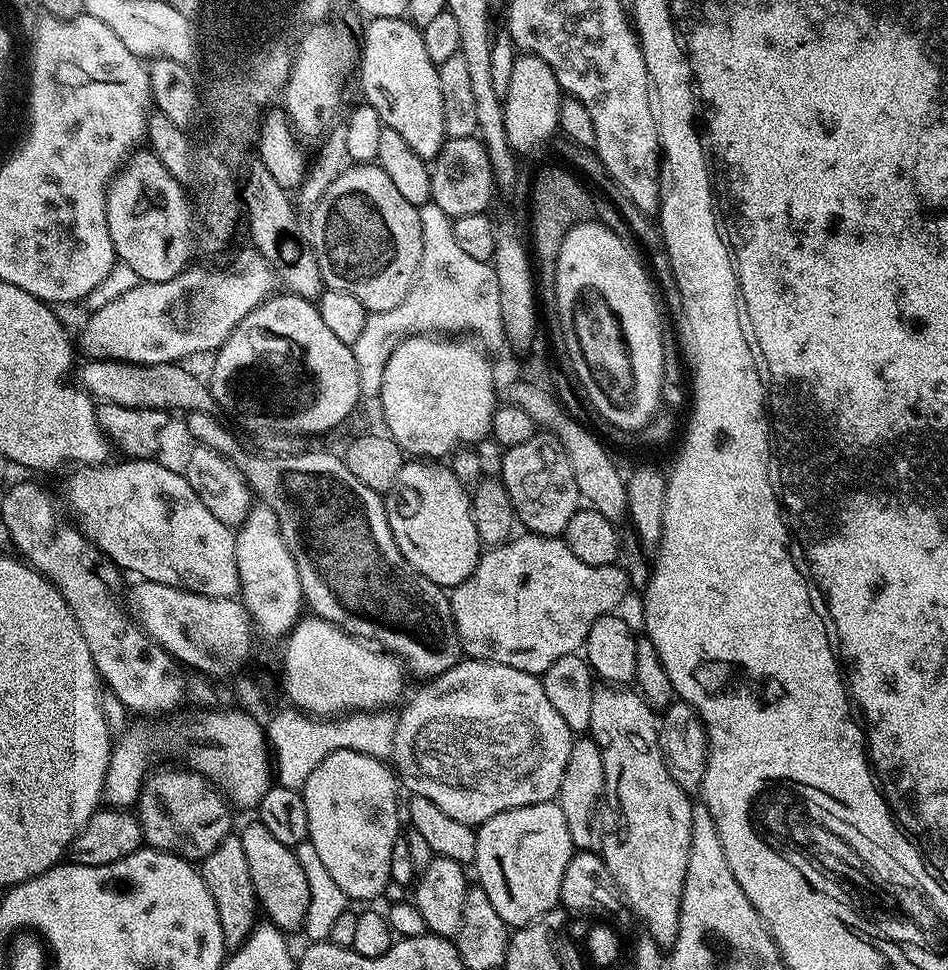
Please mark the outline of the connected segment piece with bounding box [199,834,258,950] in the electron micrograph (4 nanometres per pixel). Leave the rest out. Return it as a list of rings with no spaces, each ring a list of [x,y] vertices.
[[[229,834],[219,846],[199,865],[200,877],[206,882],[214,902],[218,906],[218,922],[222,922],[222,938],[229,949],[235,950],[244,943],[248,933],[258,923],[258,905],[254,894],[254,882],[250,882],[250,866],[246,866],[246,854],[242,850],[239,835]]]

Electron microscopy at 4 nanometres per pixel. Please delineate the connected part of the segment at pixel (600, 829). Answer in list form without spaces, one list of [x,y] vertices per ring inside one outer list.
[[[591,738],[573,739],[570,759],[566,761],[566,774],[562,774],[558,803],[562,814],[566,814],[566,830],[570,830],[573,849],[581,852],[599,852],[604,841],[605,813],[596,812],[596,807],[601,807],[604,794],[604,767],[600,750]]]

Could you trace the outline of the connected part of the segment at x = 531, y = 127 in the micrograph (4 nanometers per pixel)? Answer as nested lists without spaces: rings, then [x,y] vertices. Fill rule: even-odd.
[[[527,54],[517,55],[514,70],[511,71],[509,90],[503,98],[506,134],[517,154],[536,152],[560,127],[559,112],[562,101],[560,83],[554,78],[554,70],[542,62],[542,58]]]

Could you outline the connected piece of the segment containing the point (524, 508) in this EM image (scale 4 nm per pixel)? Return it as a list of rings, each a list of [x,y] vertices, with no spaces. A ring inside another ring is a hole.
[[[535,434],[521,445],[505,447],[500,460],[500,473],[498,479],[504,485],[506,494],[510,496],[513,510],[516,511],[516,519],[521,525],[525,524],[527,531],[533,536],[563,537],[570,518],[581,507],[578,482],[574,482],[574,470],[570,466],[564,447],[551,434]]]

